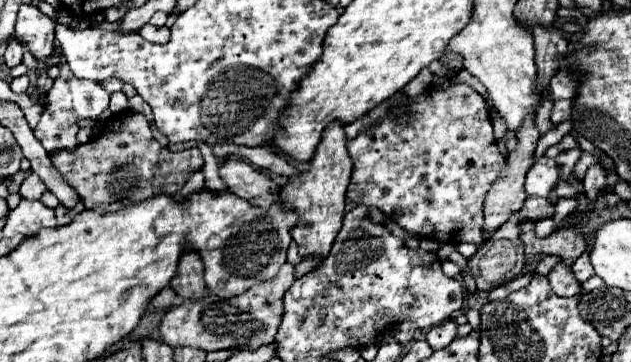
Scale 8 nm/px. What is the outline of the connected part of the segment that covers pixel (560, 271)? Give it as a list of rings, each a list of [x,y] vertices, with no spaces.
[[[557,263],[547,277],[549,277],[549,281],[551,281],[553,291],[555,291],[559,297],[573,297],[573,295],[579,295],[579,293],[581,293],[579,281],[575,279],[573,271],[571,271],[567,265],[563,265],[563,263]]]

